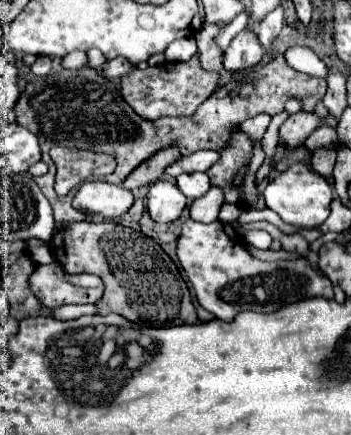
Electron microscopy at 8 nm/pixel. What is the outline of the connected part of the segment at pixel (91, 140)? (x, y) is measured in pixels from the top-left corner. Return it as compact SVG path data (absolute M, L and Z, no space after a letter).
M278 55L264 65L262 75L256 81L242 83L234 89L214 91L192 117L162 117L158 121L146 121L130 109L118 87L102 77L96 69L60 69L26 85L16 105L16 121L36 133L40 139L44 163L48 163L48 151L52 145L114 155L118 167L112 175L106 177L106 181L120 185L128 173L132 173L140 163L144 163L160 149L176 147L182 155L190 155L200 149L220 149L226 145L228 133L242 121L258 113L276 115L284 111L284 103L292 97L304 101L304 111L314 111L316 101L320 101L324 93L326 79L300 73L292 69L282 55Z

